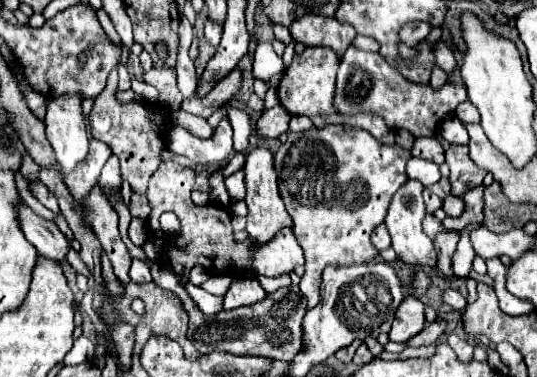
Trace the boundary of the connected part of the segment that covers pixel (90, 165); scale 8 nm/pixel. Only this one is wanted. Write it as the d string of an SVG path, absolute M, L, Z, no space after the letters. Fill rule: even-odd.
M92 139L88 157L82 161L82 165L78 165L78 169L74 169L74 173L70 173L70 177L64 177L64 183L68 185L70 193L74 193L74 199L78 203L82 203L82 197L90 193L92 185L98 181L100 171L110 155L112 155L112 149L106 143Z

